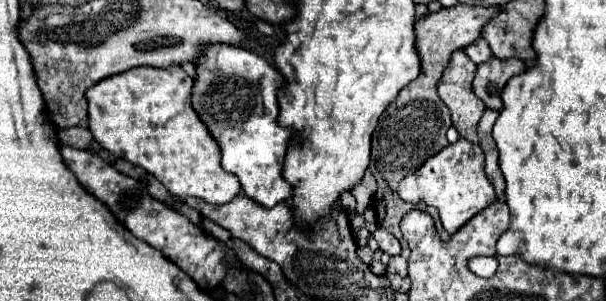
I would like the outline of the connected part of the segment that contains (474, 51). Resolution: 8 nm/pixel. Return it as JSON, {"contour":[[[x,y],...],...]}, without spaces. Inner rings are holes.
{"contour":[[[477,38],[473,44],[469,44],[465,48],[465,54],[475,62],[475,64],[481,64],[481,62],[487,62],[491,58],[491,48],[489,44],[483,40],[483,38]]]}

